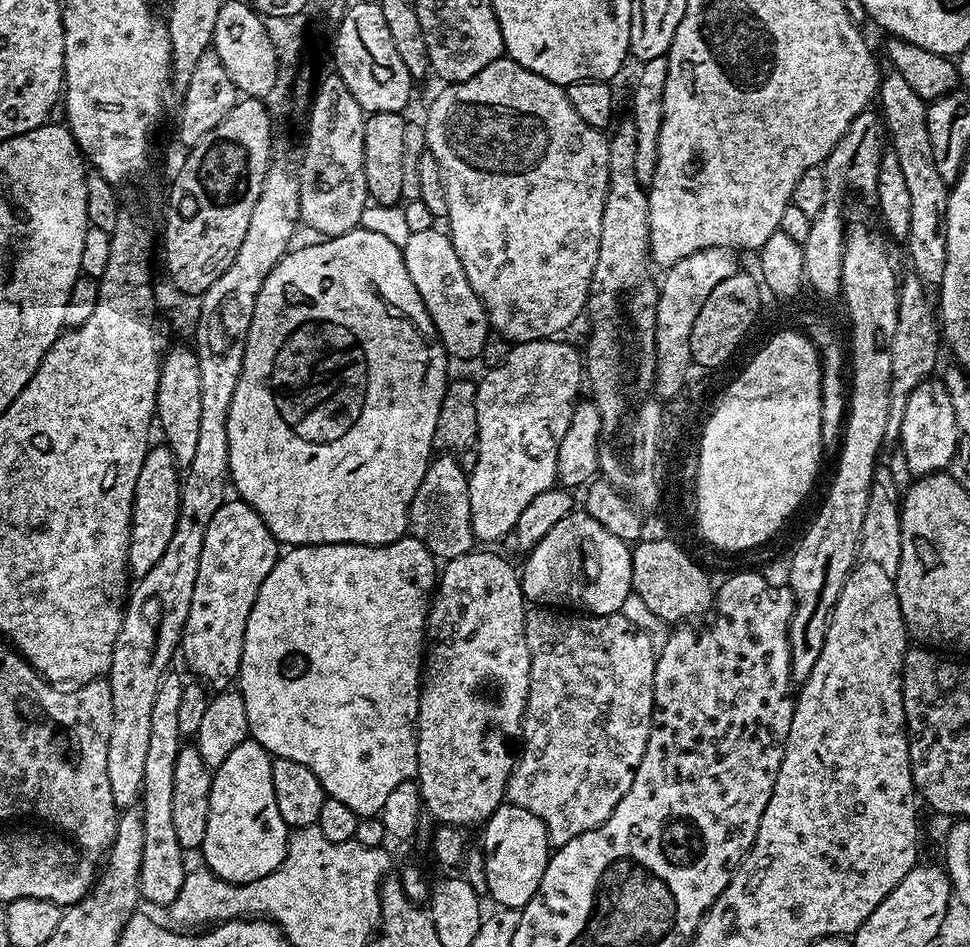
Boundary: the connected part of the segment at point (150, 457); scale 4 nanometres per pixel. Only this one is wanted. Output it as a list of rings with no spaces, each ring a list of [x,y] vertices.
[[[163,446],[149,447],[146,458],[142,462],[142,470],[138,470],[138,482],[134,486],[134,498],[132,499],[132,525],[130,526],[130,536],[128,542],[128,571],[133,577],[139,578],[150,571],[158,562],[158,558],[162,558],[162,553],[166,551],[166,545],[170,542],[170,537],[174,534],[174,522],[178,520],[178,510],[180,509],[180,482],[182,479],[181,469],[177,468],[174,458],[170,454],[170,450]]]

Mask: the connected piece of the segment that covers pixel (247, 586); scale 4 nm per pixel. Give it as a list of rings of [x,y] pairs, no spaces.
[[[239,498],[225,499],[224,504],[210,518],[210,526],[206,526],[206,538],[202,542],[202,558],[198,562],[198,578],[194,582],[194,596],[190,598],[190,614],[186,614],[184,632],[180,636],[179,651],[184,652],[184,660],[193,672],[197,681],[203,682],[209,689],[224,690],[228,684],[240,674],[242,650],[246,622],[250,618],[250,610],[258,598],[258,590],[262,582],[266,582],[266,574],[274,570],[277,560],[282,555],[281,545],[270,534],[270,530],[259,514],[248,503]]]

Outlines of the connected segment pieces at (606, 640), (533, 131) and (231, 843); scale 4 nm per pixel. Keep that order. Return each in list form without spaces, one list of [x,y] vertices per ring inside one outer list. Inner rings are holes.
[[[532,606],[524,613],[524,633],[526,646],[530,650],[530,690],[520,727],[522,743],[518,748],[517,762],[508,779],[506,800],[507,803],[522,806],[530,810],[530,814],[542,818],[548,831],[549,845],[559,846],[570,842],[570,838],[578,838],[578,834],[586,834],[586,830],[594,830],[602,826],[602,822],[610,818],[614,806],[622,802],[626,790],[630,790],[636,768],[642,762],[642,754],[646,754],[646,742],[650,738],[650,722],[654,706],[654,670],[658,653],[647,633],[634,622],[628,621],[620,612],[611,612],[608,616],[590,616],[573,614],[568,610],[557,610],[551,606]]]
[[[507,58],[490,62],[486,70],[478,70],[478,74],[466,82],[449,84],[441,89],[428,108],[428,120],[423,121],[424,139],[427,151],[434,154],[442,174],[448,203],[446,231],[452,237],[454,250],[458,250],[458,262],[462,262],[462,270],[466,270],[466,278],[470,278],[470,286],[474,286],[474,294],[478,294],[486,310],[489,325],[500,335],[518,344],[559,337],[564,334],[560,332],[566,331],[585,311],[594,262],[598,262],[598,242],[602,242],[602,214],[608,193],[608,136],[601,129],[592,128],[582,122],[582,118],[578,118],[574,106],[570,106],[567,91],[561,85]]]
[[[254,739],[243,742],[212,772],[210,818],[202,845],[203,863],[218,878],[231,884],[266,878],[286,858],[290,829],[278,814],[272,777],[273,757]]]

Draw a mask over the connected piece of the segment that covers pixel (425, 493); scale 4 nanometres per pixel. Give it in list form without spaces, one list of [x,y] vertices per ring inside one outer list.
[[[452,454],[433,455],[426,474],[422,474],[422,482],[418,482],[418,490],[408,511],[408,532],[427,546],[429,553],[440,562],[458,558],[474,548],[468,497],[469,473],[456,459]]]

